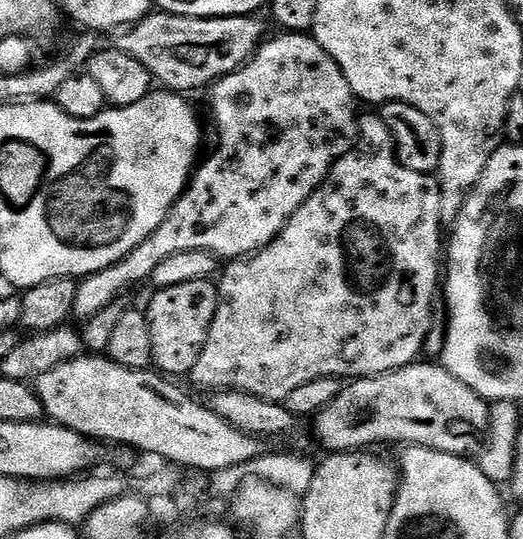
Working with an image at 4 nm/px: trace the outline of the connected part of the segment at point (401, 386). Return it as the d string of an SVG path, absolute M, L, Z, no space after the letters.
M415 362L400 370L385 372L379 376L362 376L359 380L343 383L340 394L313 417L314 436L327 449L327 453L356 452L369 449L370 444L402 444L415 448L431 448L444 454L469 457L483 447L487 439L489 409L460 378L452 378L448 370L438 362Z

